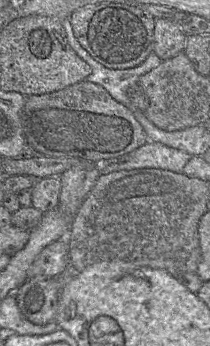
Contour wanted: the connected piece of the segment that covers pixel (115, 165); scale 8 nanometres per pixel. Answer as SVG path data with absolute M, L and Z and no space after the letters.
M148 141L128 155L107 161L100 166L100 172L103 175L117 171L156 168L180 174L191 157L192 155L178 149Z

